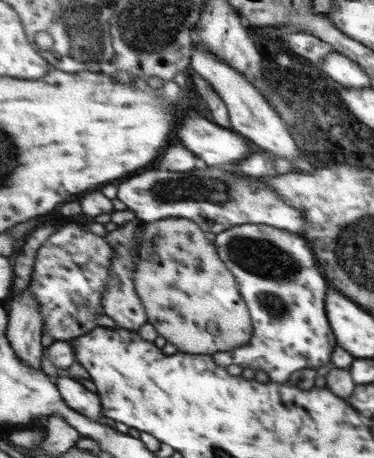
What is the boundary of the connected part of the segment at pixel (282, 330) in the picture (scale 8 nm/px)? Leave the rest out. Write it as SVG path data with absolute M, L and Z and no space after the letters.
M242 224L219 232L216 235L216 244L220 244L220 256L224 256L228 264L232 264L236 280L240 280L240 292L244 292L244 300L248 300L248 308L252 308L251 322L256 332L252 332L252 340L246 346L234 348L230 352L216 352L211 355L212 358L225 368L235 364L243 369L264 370L274 382L286 382L290 374L300 368L320 368L328 364L332 348L336 346L324 310L328 282L316 268L318 262L308 239L267 224Z

